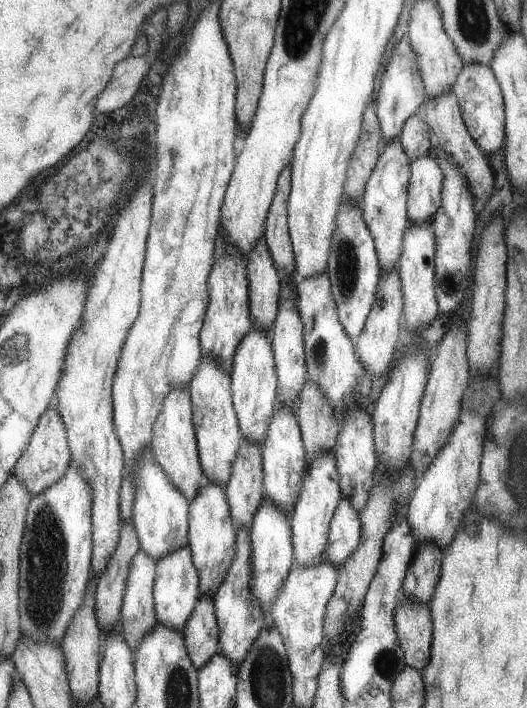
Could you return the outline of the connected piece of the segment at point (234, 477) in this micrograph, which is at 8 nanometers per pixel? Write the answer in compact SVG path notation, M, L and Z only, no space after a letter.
M242 440L232 464L230 480L224 487L232 526L251 529L254 515L264 498L262 451L258 444Z

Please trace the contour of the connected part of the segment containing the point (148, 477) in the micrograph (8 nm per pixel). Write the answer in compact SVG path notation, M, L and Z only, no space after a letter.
M148 446L134 464L134 508L132 523L138 535L139 548L144 550L154 562L164 558L166 554L188 544L189 504L186 496L170 482L162 466L154 458L154 451Z

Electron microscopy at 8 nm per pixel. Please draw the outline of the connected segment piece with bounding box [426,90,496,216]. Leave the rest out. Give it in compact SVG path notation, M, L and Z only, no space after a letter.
M453 90L446 94L438 94L436 98L426 102L426 122L433 130L435 142L440 145L440 148L452 158L452 162L456 162L462 170L462 174L466 176L470 194L474 196L474 212L476 216L484 210L486 202L490 199L494 188L494 174L496 172L496 164L492 164L489 156L484 154L474 138L470 136L470 132L464 124L460 103Z

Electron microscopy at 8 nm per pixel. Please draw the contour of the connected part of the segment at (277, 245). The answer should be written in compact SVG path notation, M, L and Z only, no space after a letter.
M286 164L282 174L278 176L276 194L270 206L263 237L266 239L268 250L278 267L278 276L281 280L295 277L295 262L293 242L290 238L287 208L291 191L291 164Z

